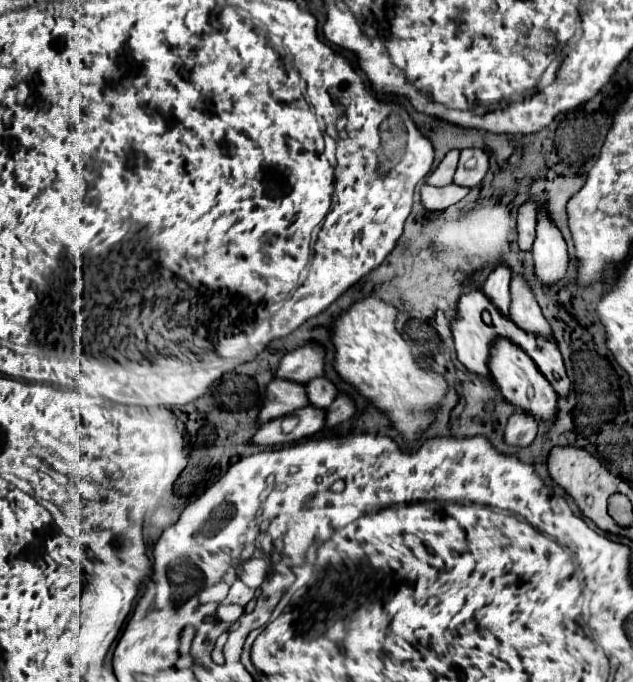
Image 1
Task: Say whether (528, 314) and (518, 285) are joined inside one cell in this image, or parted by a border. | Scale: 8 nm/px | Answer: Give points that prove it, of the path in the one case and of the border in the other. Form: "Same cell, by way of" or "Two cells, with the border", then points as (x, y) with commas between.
Same cell, by way of (519, 303)

